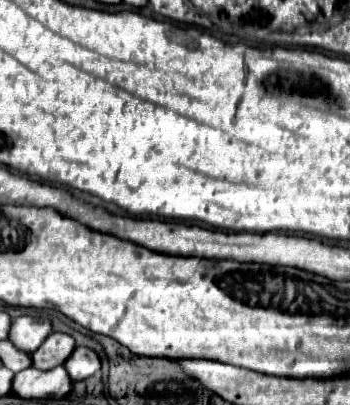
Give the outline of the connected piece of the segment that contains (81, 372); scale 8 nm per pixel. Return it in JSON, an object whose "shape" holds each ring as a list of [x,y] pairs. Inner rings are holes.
{"shape":[[[75,347],[73,355],[69,357],[69,361],[63,363],[63,367],[69,371],[69,377],[73,381],[81,381],[97,373],[101,369],[101,363],[99,363],[99,357],[91,349]]]}

